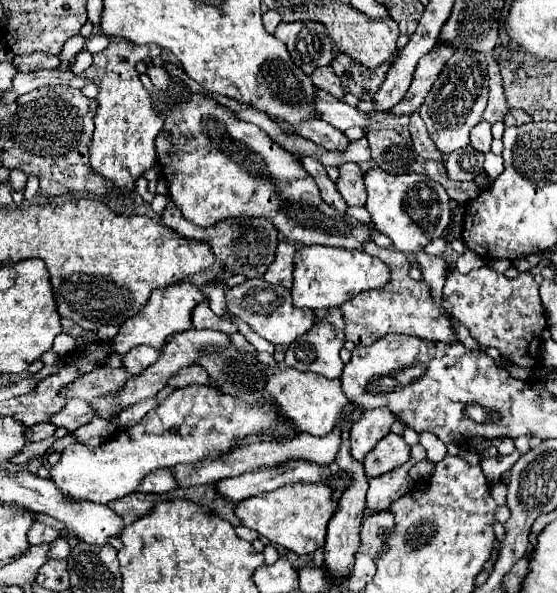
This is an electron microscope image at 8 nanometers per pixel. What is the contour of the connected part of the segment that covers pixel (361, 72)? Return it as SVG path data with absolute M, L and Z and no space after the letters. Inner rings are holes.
M338 52L338 56L332 60L332 68L336 76L342 80L342 88L346 92L352 92L360 100L372 100L372 96L378 92L378 86L386 78L390 64L368 68L368 66L360 66L344 52Z

